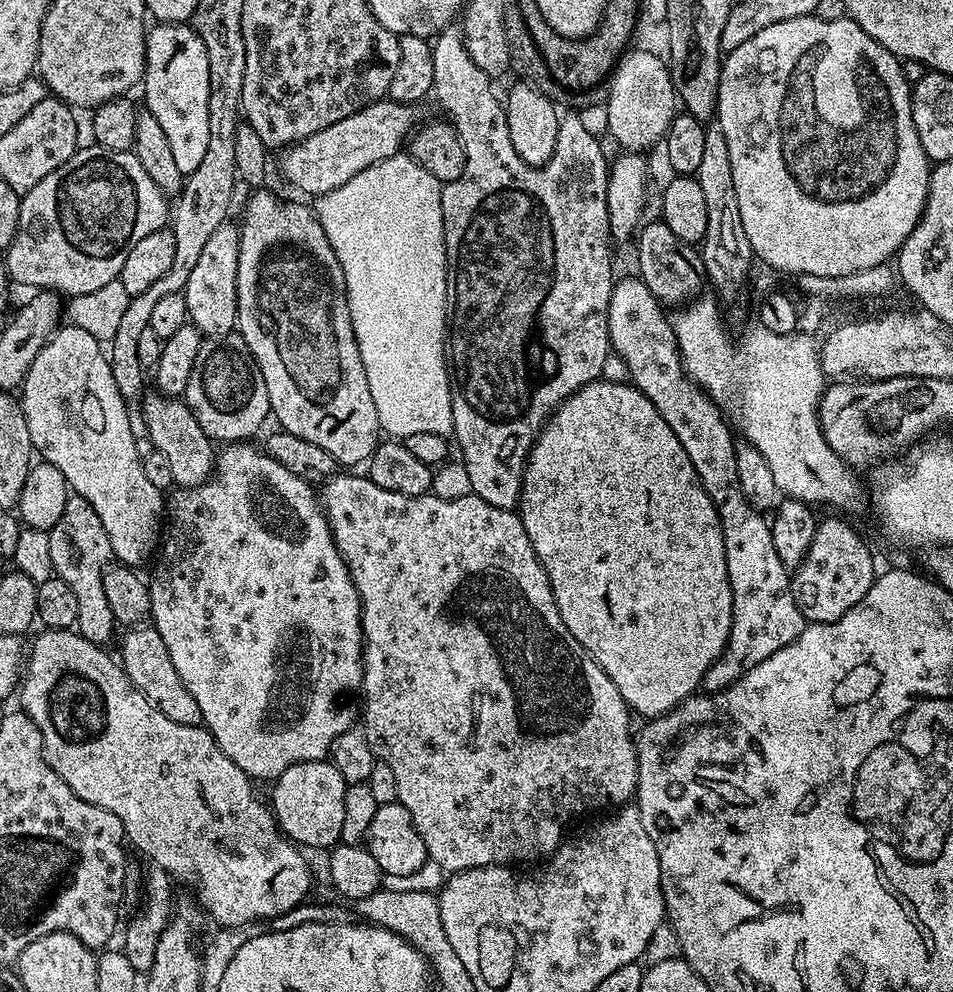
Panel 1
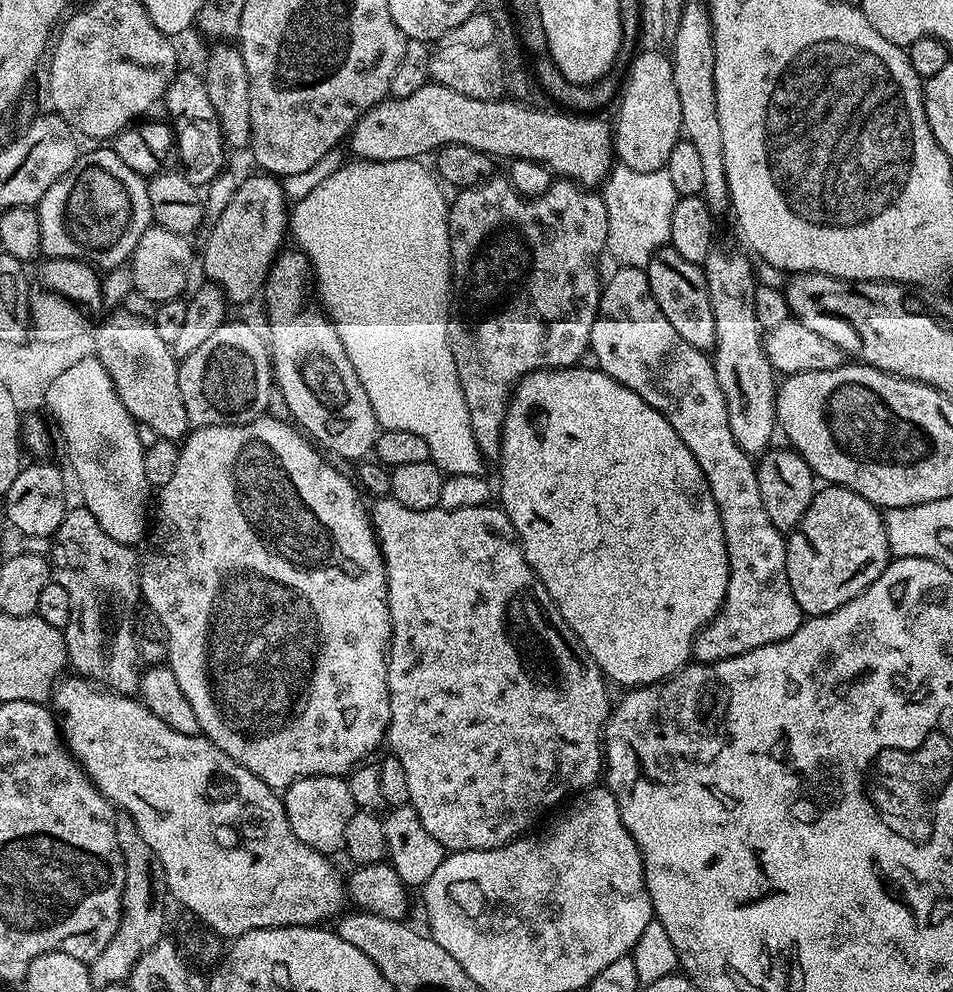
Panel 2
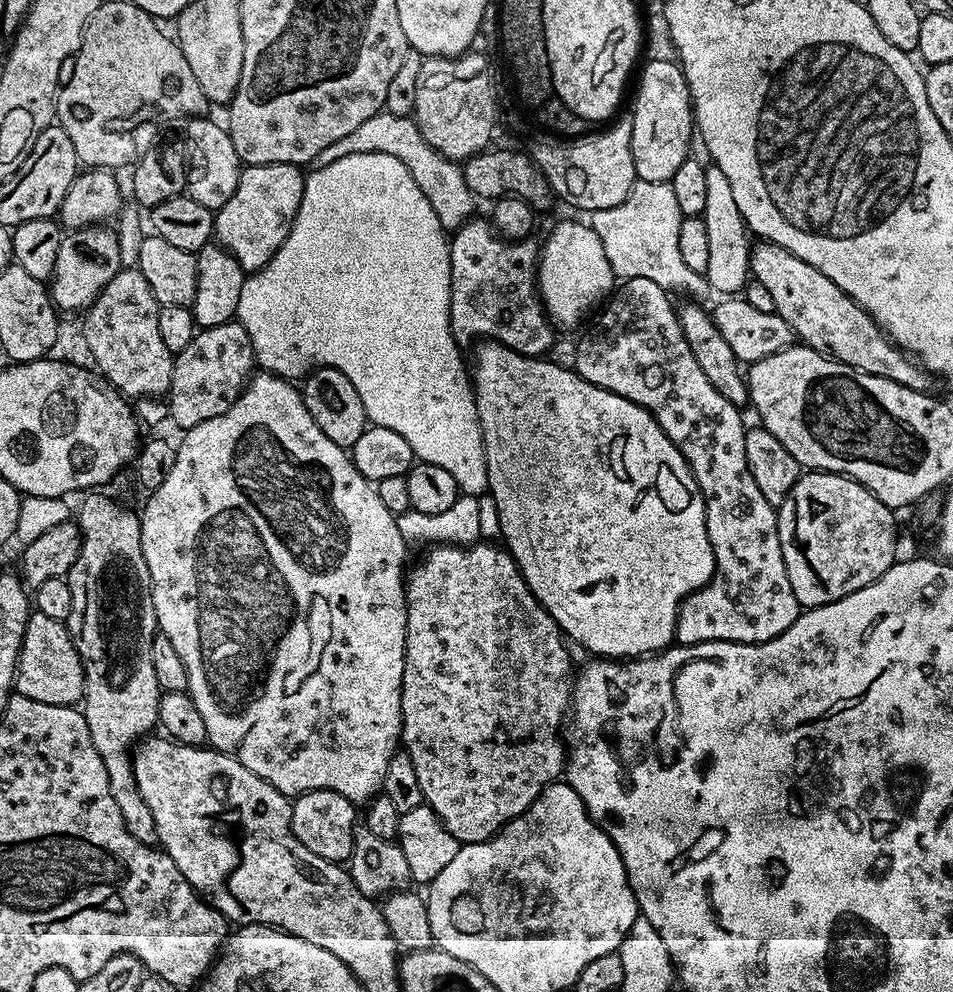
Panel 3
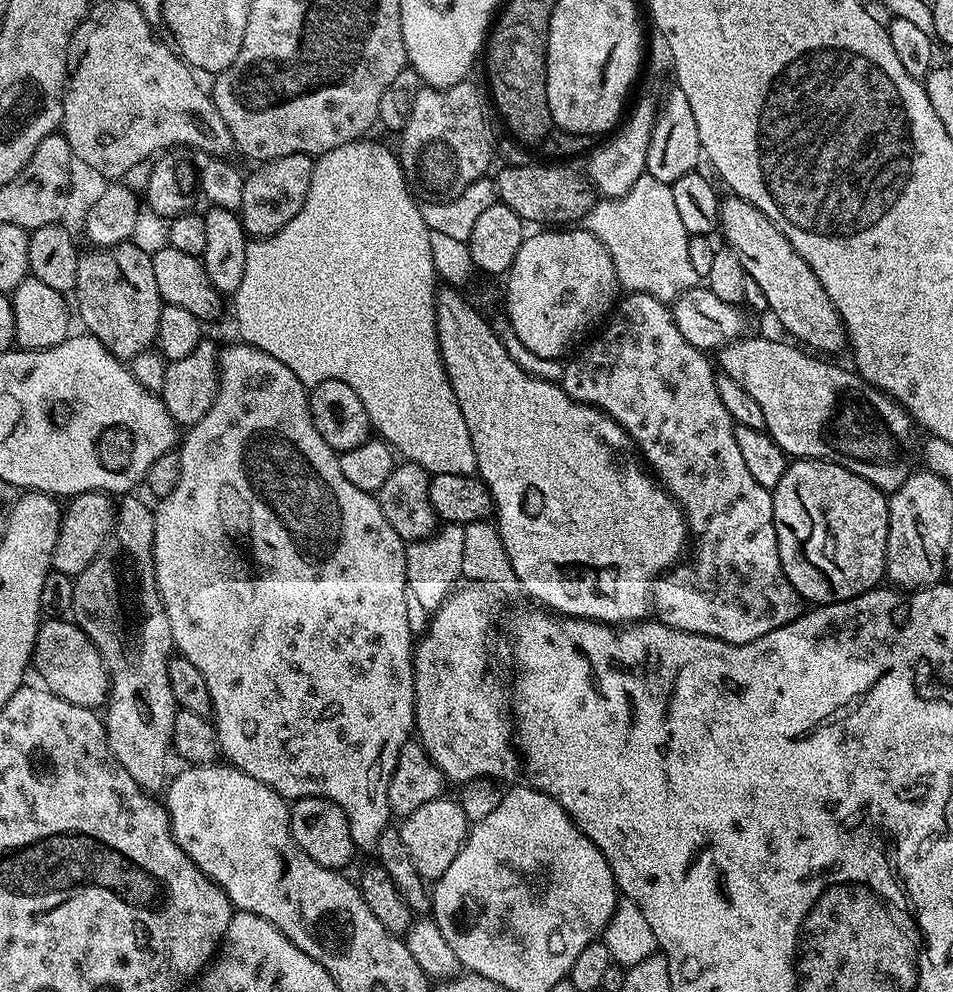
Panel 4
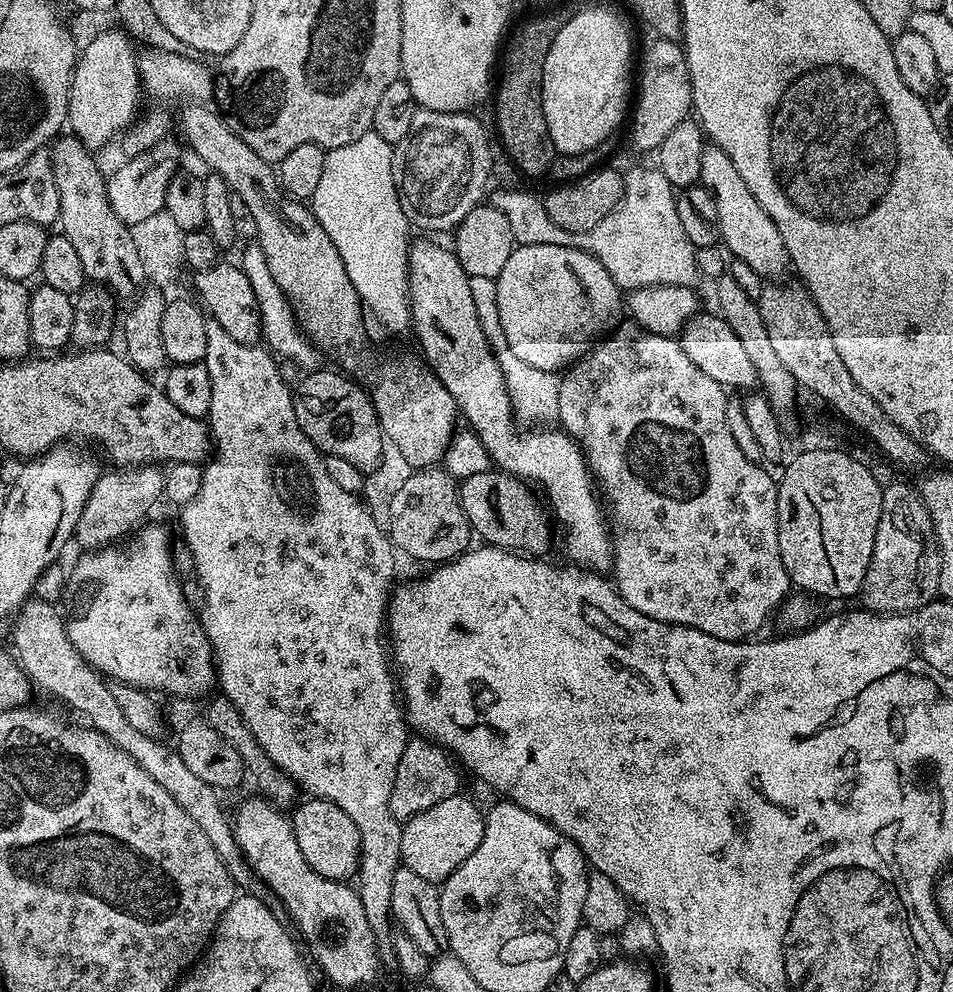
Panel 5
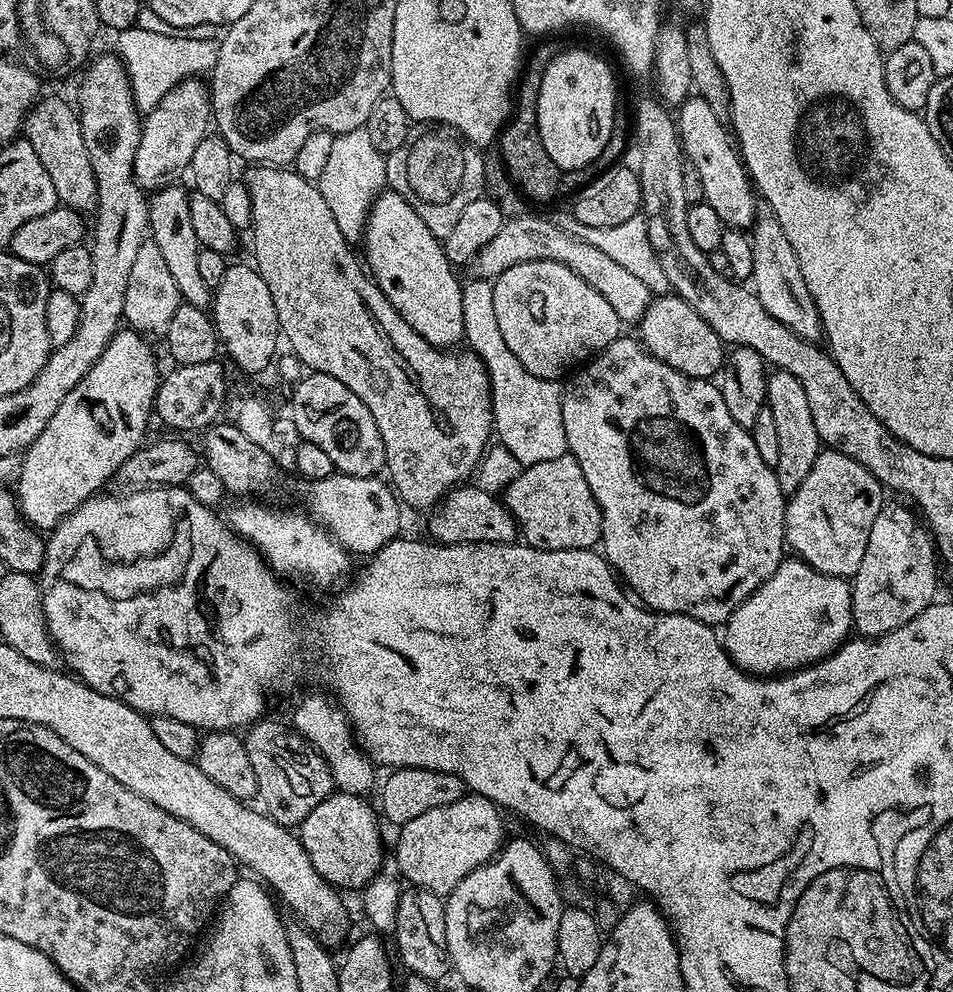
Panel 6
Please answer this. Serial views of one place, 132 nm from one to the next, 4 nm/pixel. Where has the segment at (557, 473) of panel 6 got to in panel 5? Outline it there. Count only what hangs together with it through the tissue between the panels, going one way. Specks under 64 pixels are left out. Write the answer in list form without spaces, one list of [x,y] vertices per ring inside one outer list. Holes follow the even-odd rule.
[[[489,470],[482,474],[463,477],[458,487],[462,510],[470,522],[473,533],[479,539],[481,536],[485,545],[511,550],[517,554],[527,554],[532,558],[545,555],[544,551],[552,544],[554,524],[551,519],[544,520],[545,505],[541,497],[525,481],[506,472]]]

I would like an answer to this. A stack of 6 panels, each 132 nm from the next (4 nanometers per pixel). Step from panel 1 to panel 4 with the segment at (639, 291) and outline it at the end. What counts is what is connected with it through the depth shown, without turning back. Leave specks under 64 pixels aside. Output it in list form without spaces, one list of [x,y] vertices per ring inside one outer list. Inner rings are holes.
[[[628,292],[621,295],[614,311],[607,317],[606,323],[608,325],[605,326],[604,333],[589,348],[582,349],[572,361],[564,364],[562,387],[571,400],[577,400],[580,404],[591,404],[594,408],[601,408],[606,415],[614,418],[623,426],[626,434],[632,439],[633,445],[638,449],[643,463],[650,466],[656,479],[664,485],[664,489],[671,494],[673,500],[684,512],[688,534],[691,543],[696,543],[696,549],[693,550],[692,557],[690,557],[690,552],[687,559],[677,563],[664,575],[656,578],[656,584],[652,587],[652,612],[655,619],[674,630],[713,636],[716,640],[725,640],[731,644],[754,642],[754,638],[762,638],[762,634],[770,634],[770,630],[778,630],[782,626],[794,622],[805,611],[806,604],[801,600],[798,590],[794,590],[790,578],[786,578],[786,574],[782,570],[782,562],[778,554],[778,538],[774,530],[772,494],[769,489],[758,486],[758,482],[754,482],[754,477],[750,475],[750,470],[746,467],[746,462],[738,451],[738,441],[734,439],[734,430],[737,425],[732,423],[730,414],[726,414],[726,406],[722,406],[722,398],[718,398],[717,373],[714,371],[713,361],[711,364],[704,357],[707,355],[701,349],[690,346],[690,342],[686,342],[686,338],[682,338],[672,317],[671,307],[665,301],[654,298],[650,294]]]

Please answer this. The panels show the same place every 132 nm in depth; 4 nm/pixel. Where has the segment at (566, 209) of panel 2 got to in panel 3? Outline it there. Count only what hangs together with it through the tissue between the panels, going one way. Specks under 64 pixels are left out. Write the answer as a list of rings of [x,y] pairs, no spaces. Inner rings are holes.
[[[473,218],[455,229],[450,236],[450,274],[452,275],[452,297],[450,298],[450,322],[452,337],[461,346],[471,345],[481,338],[496,340],[524,356],[543,357],[551,348],[554,325],[540,302],[536,290],[536,265],[540,258],[541,245],[535,239],[505,240],[487,219]]]

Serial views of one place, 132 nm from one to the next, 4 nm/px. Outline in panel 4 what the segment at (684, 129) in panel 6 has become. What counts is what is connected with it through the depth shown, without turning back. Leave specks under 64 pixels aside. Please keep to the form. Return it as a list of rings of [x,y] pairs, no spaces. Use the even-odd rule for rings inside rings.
[[[725,195],[720,201],[718,228],[721,233],[724,231],[723,243],[735,252],[738,262],[742,262],[744,275],[754,278],[754,282],[762,286],[762,294],[766,294],[768,312],[776,315],[777,322],[789,332],[787,335],[793,341],[799,342],[805,349],[816,354],[824,354],[827,348],[832,352],[845,351],[848,334],[844,325],[840,323],[840,315],[834,302],[830,302],[830,294],[822,290],[822,282],[818,282],[814,270],[810,270],[810,266],[806,266],[806,262],[794,250],[794,246],[790,246],[786,234],[782,234],[782,230],[778,230],[778,226],[774,226],[774,222],[770,222],[770,218],[762,214],[762,210],[758,210],[758,206],[746,202],[741,196]]]

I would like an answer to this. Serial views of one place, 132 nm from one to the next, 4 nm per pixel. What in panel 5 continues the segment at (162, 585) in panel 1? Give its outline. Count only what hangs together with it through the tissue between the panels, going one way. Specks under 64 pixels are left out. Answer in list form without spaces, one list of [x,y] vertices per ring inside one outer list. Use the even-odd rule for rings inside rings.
[[[206,319],[206,354],[204,355],[203,364],[206,366],[206,374],[210,374],[210,410],[206,417],[208,431],[212,438],[212,446],[214,451],[211,453],[210,459],[203,465],[204,477],[202,478],[202,488],[198,490],[198,494],[192,499],[192,503],[183,505],[179,509],[180,512],[180,532],[184,535],[184,544],[188,547],[188,552],[192,555],[192,564],[196,567],[196,580],[200,583],[200,592],[204,595],[204,601],[198,604],[198,615],[200,617],[200,624],[204,627],[205,634],[208,635],[208,641],[212,647],[212,658],[216,661],[216,679],[218,681],[218,688],[222,695],[234,702],[234,706],[238,710],[238,714],[246,722],[246,726],[250,730],[250,734],[254,734],[254,738],[258,742],[258,746],[262,746],[262,750],[270,758],[270,762],[274,762],[280,767],[291,780],[296,782],[297,789],[303,790],[304,788],[309,793],[309,797],[317,800],[323,800],[327,803],[338,806],[338,810],[342,814],[346,814],[346,818],[350,822],[354,822],[356,827],[356,835],[358,837],[358,891],[360,893],[360,901],[362,902],[362,910],[366,910],[366,922],[370,922],[370,930],[376,939],[376,954],[380,957],[381,965],[389,970],[396,967],[396,955],[392,949],[392,937],[394,935],[394,920],[392,914],[392,907],[390,906],[390,897],[394,894],[394,874],[402,867],[400,858],[400,851],[402,850],[402,824],[394,818],[394,814],[390,814],[390,790],[394,786],[394,774],[398,770],[398,758],[402,758],[402,750],[410,739],[410,729],[408,727],[407,719],[404,715],[402,707],[402,696],[398,691],[398,680],[394,675],[394,665],[390,659],[390,648],[386,643],[386,617],[388,614],[388,601],[390,593],[394,587],[394,579],[392,575],[396,572],[396,559],[397,553],[392,547],[391,540],[388,539],[385,529],[371,516],[370,513],[364,509],[363,504],[360,502],[359,495],[342,490],[342,486],[338,486],[338,482],[334,482],[334,478],[330,478],[330,474],[326,474],[326,466],[324,465],[324,456],[319,448],[314,446],[314,442],[310,442],[306,438],[306,434],[298,426],[298,418],[294,414],[294,406],[292,405],[292,397],[294,395],[293,389],[288,388],[288,384],[284,381],[284,376],[280,373],[280,368],[277,357],[273,355],[267,347],[264,346],[249,346],[242,342],[234,342],[234,338],[230,338],[230,334],[226,334],[226,330],[222,330],[222,326],[218,326],[218,322],[212,319]]]

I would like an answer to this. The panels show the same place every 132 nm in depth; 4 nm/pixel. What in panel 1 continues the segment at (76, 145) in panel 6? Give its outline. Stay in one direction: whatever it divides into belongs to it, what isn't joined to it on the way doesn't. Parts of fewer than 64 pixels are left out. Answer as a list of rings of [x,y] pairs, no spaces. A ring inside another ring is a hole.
[[[152,390],[143,397],[143,404],[143,431],[153,440],[155,451],[161,452],[170,462],[173,485],[193,488],[209,479],[217,458],[214,442],[202,430],[202,426],[198,426],[198,418],[194,418],[194,414],[183,399],[165,396],[159,391]]]

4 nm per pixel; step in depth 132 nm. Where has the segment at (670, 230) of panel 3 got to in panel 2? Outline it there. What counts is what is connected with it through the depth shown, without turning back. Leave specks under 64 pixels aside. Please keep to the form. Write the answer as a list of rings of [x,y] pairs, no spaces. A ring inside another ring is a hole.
[[[617,163],[602,185],[602,195],[608,219],[607,255],[612,255],[617,265],[647,269],[650,258],[670,238],[670,214],[678,199],[670,174],[667,170],[630,170],[630,166]]]

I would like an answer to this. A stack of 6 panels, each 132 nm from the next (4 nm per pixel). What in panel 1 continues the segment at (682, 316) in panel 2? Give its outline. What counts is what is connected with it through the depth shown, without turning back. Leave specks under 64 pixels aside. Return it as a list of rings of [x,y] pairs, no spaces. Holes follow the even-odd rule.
[[[662,222],[655,223],[645,223],[639,229],[638,239],[635,241],[636,264],[640,267],[638,275],[646,282],[646,286],[650,286],[650,290],[660,299],[661,304],[687,305],[701,295],[700,287],[705,287],[704,259],[693,245],[682,242],[682,238],[677,238],[671,232],[670,226]]]

